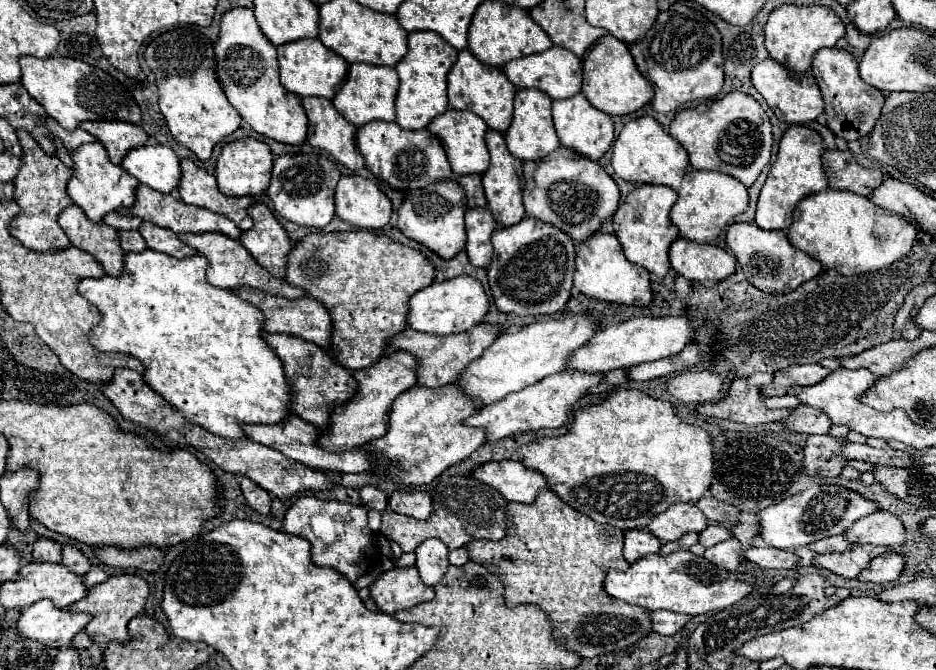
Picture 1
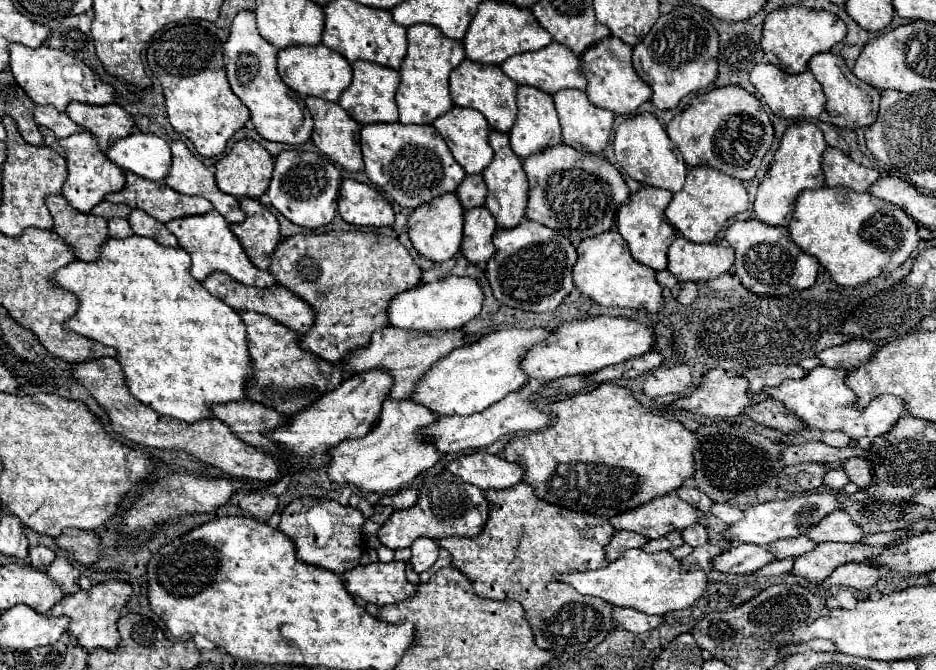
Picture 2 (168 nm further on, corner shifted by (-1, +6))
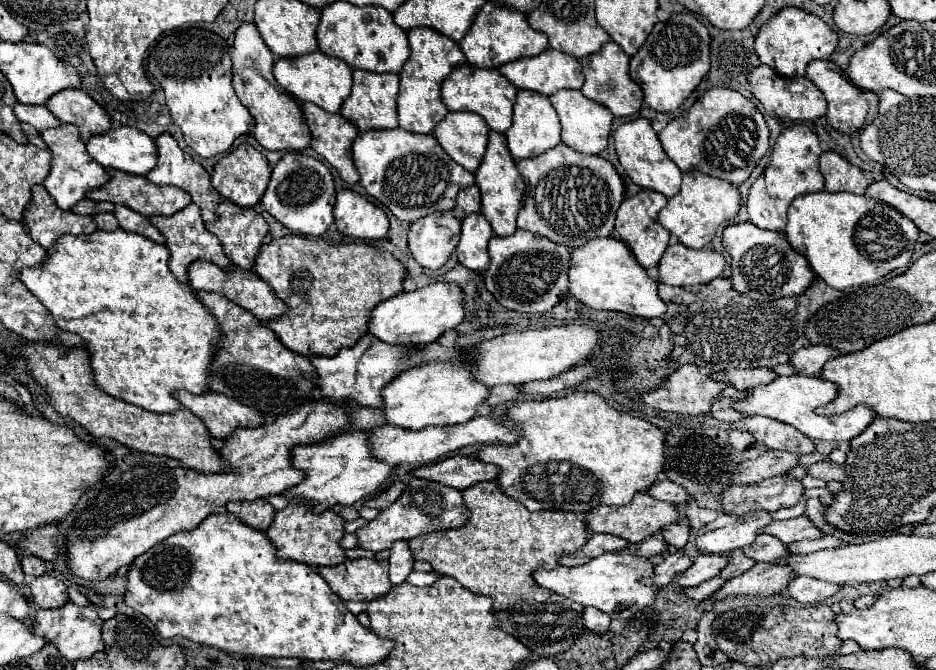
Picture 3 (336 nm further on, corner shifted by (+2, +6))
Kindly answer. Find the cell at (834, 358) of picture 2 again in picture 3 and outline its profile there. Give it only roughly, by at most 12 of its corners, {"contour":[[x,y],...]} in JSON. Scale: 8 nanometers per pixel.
{"contour":[[808,346],[790,358],[798,374],[818,376],[822,366],[844,352]]}

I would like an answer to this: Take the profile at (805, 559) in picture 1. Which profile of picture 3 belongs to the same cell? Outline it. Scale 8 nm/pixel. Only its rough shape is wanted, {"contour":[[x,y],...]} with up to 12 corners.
{"contour":[[716,576],[697,587],[685,588],[686,597],[700,602],[726,582]]}

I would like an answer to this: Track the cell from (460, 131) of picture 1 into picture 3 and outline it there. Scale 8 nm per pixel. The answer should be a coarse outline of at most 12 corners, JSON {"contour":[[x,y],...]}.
{"contour":[[448,112],[434,136],[444,152],[476,172],[488,140],[474,112]]}

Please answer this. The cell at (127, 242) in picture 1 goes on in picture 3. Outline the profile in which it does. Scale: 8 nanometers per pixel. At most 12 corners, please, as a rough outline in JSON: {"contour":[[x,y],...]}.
{"contour":[[96,214],[98,228],[114,230],[120,228],[114,214]]}

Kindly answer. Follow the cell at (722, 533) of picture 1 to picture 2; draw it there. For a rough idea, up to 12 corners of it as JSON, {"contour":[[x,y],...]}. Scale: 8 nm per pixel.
{"contour":[[693,524],[681,530],[691,548],[707,544],[707,528]]}

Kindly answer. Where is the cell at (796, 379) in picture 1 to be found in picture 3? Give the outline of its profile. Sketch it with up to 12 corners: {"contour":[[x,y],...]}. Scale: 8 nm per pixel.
{"contour":[[734,368],[714,372],[716,380],[744,392],[770,384],[778,374],[770,368]]}

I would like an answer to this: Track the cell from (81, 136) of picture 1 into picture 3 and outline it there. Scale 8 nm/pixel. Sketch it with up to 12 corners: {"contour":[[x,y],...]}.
{"contour":[[16,106],[20,122],[58,128],[58,118],[46,106]]}

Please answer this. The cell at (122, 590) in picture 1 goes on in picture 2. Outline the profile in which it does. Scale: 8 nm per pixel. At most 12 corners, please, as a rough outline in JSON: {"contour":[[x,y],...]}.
{"contour":[[105,582],[61,598],[67,616],[85,650],[115,650],[129,584]]}

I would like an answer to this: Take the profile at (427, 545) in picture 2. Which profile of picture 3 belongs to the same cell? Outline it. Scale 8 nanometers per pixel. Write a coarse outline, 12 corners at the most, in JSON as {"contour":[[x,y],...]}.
{"contour":[[408,542],[390,548],[390,582],[404,582],[414,556]]}

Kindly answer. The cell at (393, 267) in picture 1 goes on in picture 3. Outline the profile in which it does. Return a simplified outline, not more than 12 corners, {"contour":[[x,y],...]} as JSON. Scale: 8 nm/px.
{"contour":[[288,234],[254,272],[290,312],[264,322],[336,356],[402,292],[384,248]]}

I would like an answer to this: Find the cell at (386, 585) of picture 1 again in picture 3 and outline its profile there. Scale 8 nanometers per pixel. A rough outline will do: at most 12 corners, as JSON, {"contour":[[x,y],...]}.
{"contour":[[346,560],[318,572],[344,602],[392,590],[388,560]]}

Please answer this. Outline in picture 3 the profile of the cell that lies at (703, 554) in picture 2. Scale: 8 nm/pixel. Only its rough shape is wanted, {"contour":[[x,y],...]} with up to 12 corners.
{"contour":[[674,552],[656,566],[654,578],[644,584],[668,586],[680,572],[692,566],[684,552]]}

